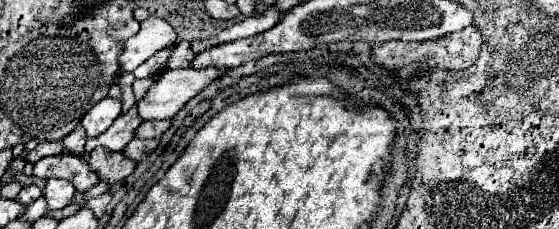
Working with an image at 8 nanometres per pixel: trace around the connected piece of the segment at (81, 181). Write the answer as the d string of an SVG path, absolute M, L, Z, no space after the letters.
M62 152L58 156L50 156L38 160L34 164L34 176L40 178L64 178L76 186L76 190L86 192L98 182L98 176L88 168L88 162L76 154Z

